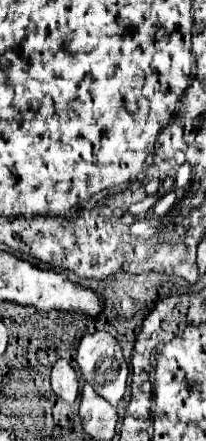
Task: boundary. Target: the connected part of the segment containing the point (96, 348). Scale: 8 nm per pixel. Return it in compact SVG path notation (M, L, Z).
M94 332L94 334L86 334L80 340L78 346L78 354L76 354L76 362L80 366L80 372L84 376L86 382L92 384L92 388L110 404L118 404L124 396L124 388L126 388L126 378L128 378L128 364L124 360L120 342L108 334L108 332Z

